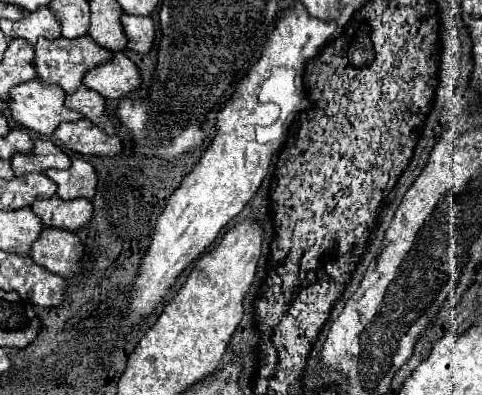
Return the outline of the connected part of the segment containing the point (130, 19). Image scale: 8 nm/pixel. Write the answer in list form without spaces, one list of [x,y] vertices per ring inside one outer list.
[[[121,16],[121,26],[127,36],[127,50],[135,52],[149,52],[155,36],[155,24],[147,16]]]

